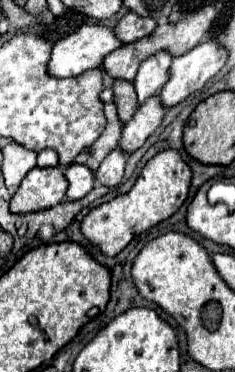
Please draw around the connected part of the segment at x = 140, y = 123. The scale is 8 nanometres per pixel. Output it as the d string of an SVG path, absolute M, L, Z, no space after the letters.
M153 96L153 100L147 100L145 104L141 104L137 108L135 116L129 120L129 124L123 126L119 148L125 154L133 154L135 150L139 150L145 144L145 140L159 128L163 116L165 116L165 108L161 108L161 104L157 104L157 96Z

